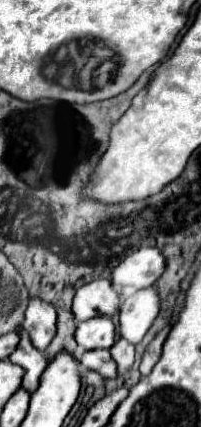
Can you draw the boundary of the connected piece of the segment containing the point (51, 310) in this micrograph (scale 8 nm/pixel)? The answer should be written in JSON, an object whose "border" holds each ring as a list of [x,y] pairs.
{"border":[[[37,297],[29,301],[29,307],[25,311],[25,321],[23,321],[23,331],[29,335],[31,343],[39,349],[45,351],[51,339],[55,337],[55,307],[47,305],[45,301],[39,301]]]}

